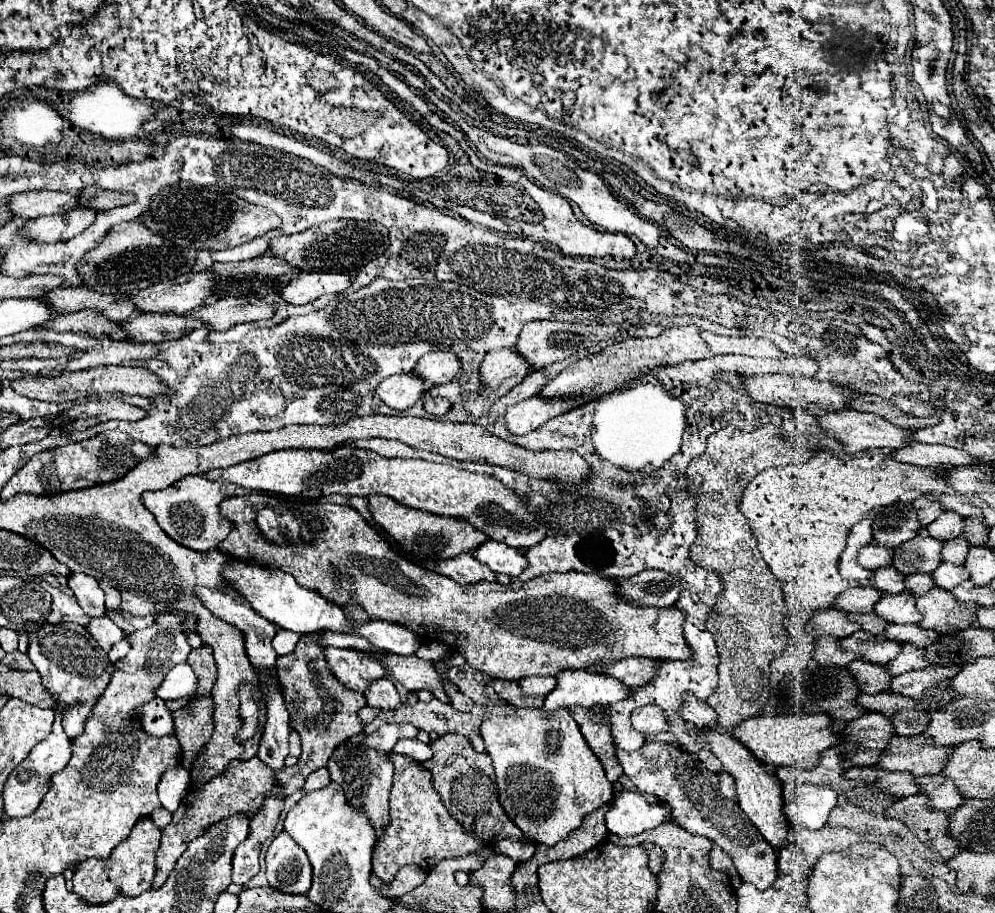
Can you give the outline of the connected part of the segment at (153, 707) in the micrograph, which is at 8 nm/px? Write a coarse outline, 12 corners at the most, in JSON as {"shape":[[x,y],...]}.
{"shape":[[153,699],[139,711],[141,729],[163,737],[173,733],[165,701]]}

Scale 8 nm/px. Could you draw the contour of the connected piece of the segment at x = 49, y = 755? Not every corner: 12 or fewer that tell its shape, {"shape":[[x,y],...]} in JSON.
{"shape":[[53,731],[9,775],[7,817],[31,815],[53,773],[71,759],[71,739]]}

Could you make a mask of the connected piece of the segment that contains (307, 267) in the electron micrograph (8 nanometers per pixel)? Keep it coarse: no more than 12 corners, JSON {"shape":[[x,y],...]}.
{"shape":[[337,219],[271,241],[303,273],[355,275],[389,247],[375,221]]}

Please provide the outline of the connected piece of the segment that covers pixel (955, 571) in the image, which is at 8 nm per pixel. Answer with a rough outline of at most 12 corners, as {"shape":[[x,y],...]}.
{"shape":[[941,563],[933,573],[937,587],[949,591],[969,579],[963,565]]}

